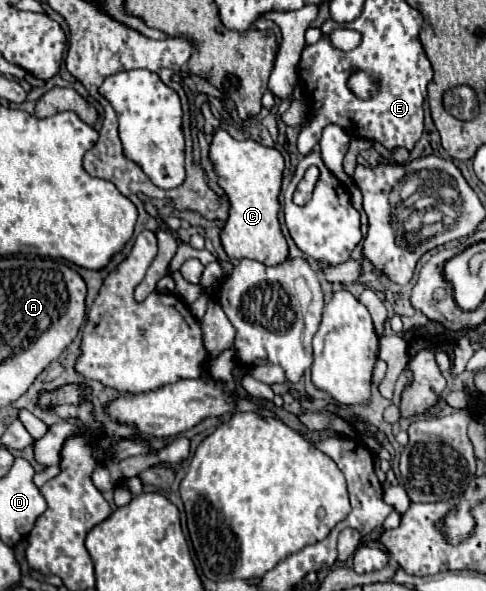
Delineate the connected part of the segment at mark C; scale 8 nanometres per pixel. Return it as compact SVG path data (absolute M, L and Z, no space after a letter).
M217 128L211 142L211 160L215 162L219 184L231 202L231 212L221 232L221 244L227 256L237 260L251 258L267 266L283 264L289 256L289 248L277 220L281 176L285 168L281 152L251 140L239 142Z

